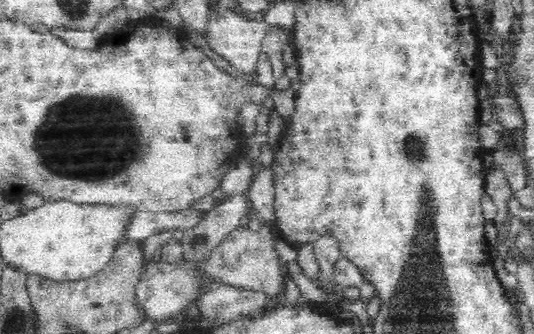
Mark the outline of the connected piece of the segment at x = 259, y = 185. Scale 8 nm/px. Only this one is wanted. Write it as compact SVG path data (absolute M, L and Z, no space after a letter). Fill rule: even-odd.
M261 168L259 173L255 175L251 187L246 193L246 197L247 202L250 201L253 203L253 207L255 207L263 219L269 221L269 224L275 223L275 186L273 185L273 170L270 168Z

